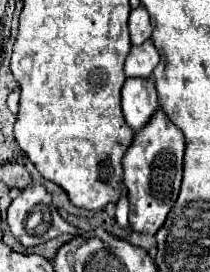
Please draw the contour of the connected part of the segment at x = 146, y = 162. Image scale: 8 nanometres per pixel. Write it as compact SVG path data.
M158 110L154 118L134 134L134 142L124 154L124 184L130 198L130 228L138 234L156 234L172 210L180 180L182 180L182 156L184 156L184 134L176 128L168 116Z

